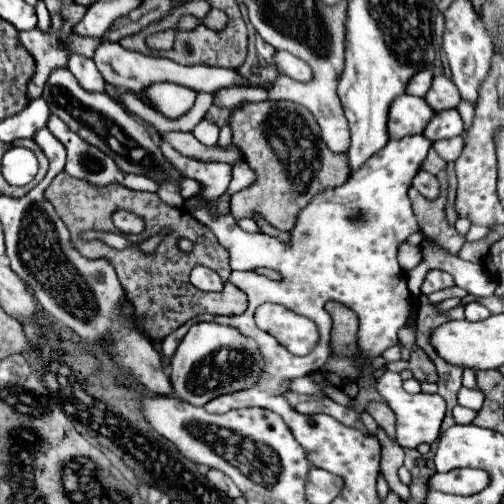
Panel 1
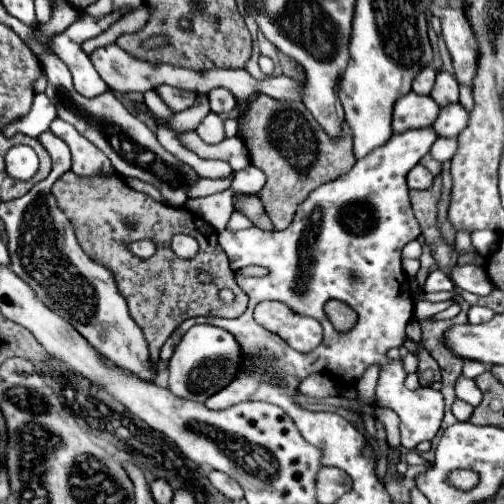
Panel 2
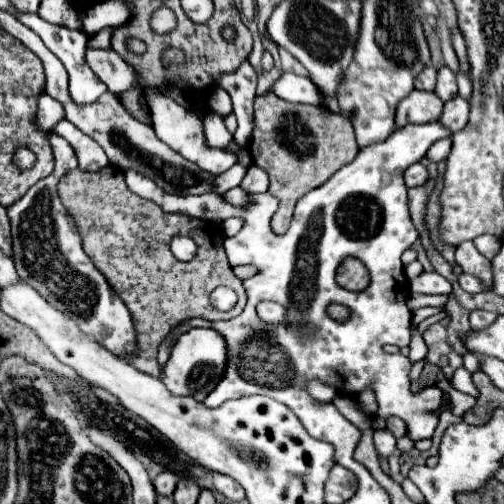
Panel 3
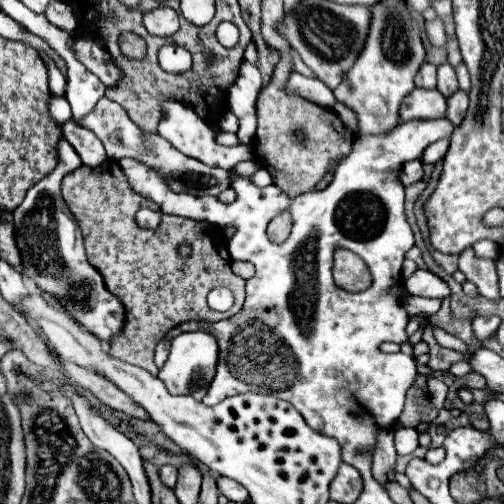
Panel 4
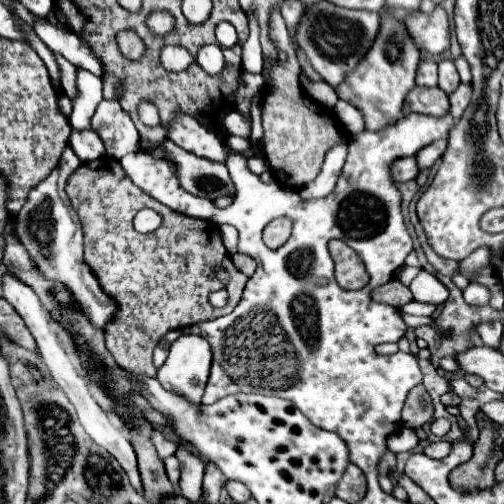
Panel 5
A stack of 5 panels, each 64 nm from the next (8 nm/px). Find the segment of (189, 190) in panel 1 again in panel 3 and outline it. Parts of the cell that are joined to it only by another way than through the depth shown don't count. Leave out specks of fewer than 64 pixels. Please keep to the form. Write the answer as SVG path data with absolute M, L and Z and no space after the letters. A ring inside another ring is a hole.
M234 164L230 170L226 170L224 174L218 176L216 186L214 186L214 192L216 192L216 194L224 194L226 190L230 190L230 188L234 188L234 186L240 186L242 178L246 176L246 172L248 172L248 166Z

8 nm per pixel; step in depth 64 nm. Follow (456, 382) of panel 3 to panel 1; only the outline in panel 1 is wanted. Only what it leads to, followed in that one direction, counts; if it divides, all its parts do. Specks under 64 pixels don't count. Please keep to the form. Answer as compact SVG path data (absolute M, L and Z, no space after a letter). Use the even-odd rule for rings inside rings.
M466 386L460 388L458 404L464 404L466 408L472 408L472 410L480 410L482 402L484 402L484 394L478 388L466 388Z

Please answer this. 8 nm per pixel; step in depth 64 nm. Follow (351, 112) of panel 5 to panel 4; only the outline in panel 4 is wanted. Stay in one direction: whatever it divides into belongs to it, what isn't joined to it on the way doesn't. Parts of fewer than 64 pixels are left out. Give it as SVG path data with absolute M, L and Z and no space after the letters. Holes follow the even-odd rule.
M336 102L334 110L336 110L336 114L340 116L340 120L344 122L346 128L352 128L352 132L358 132L358 120L356 120L356 114L354 114L350 108L346 108L346 104Z

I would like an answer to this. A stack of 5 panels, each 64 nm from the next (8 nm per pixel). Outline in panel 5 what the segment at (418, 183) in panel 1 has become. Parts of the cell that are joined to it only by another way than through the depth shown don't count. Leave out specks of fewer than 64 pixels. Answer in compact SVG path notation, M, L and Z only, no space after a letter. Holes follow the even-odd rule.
M404 156L404 158L396 158L392 162L392 180L394 182L408 182L414 180L418 176L418 166L416 166L416 158L414 156Z

